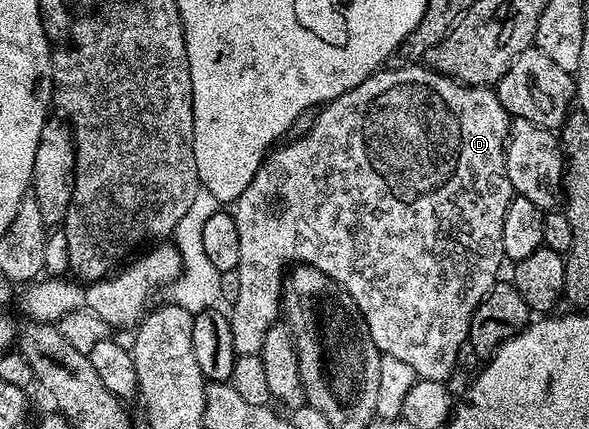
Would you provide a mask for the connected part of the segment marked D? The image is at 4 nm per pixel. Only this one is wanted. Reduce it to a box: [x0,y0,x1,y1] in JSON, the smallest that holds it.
[228,62,514,382]

